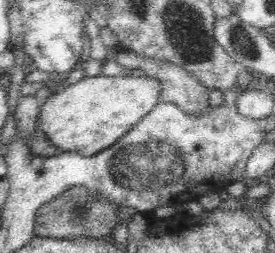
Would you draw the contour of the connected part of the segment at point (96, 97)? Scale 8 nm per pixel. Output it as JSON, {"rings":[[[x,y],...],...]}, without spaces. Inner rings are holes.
{"rings":[[[100,74],[98,76],[90,76],[90,78],[85,77],[79,82],[76,82],[76,84],[69,84],[69,86],[66,86],[66,88],[63,88],[60,91],[56,90],[55,92],[51,92],[50,96],[40,105],[40,114],[38,114],[36,126],[37,130],[46,134],[46,137],[48,137],[48,139],[54,143],[54,146],[58,147],[61,151],[75,152],[85,157],[94,156],[106,147],[112,146],[121,136],[124,136],[142,117],[145,117],[160,100],[160,82],[154,78],[149,78],[148,76],[136,78],[136,76],[125,76],[120,74],[118,76],[106,77]]]}

